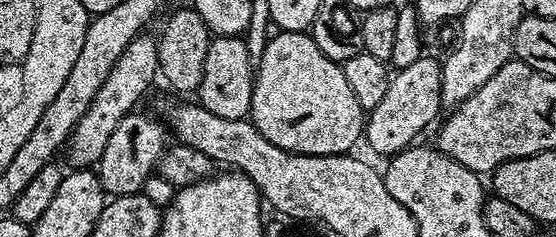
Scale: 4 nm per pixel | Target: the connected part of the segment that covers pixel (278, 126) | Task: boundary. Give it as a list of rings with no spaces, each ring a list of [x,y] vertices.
[[[280,32],[277,38],[267,41],[265,54],[261,54],[261,58],[257,61],[257,67],[255,68],[255,85],[251,95],[251,115],[249,119],[257,131],[265,134],[265,138],[269,138],[269,142],[273,142],[273,146],[281,146],[281,150],[289,150],[302,156],[341,156],[350,153],[354,149],[351,147],[358,140],[360,143],[361,137],[365,132],[365,113],[357,102],[357,97],[353,94],[352,88],[349,87],[349,82],[345,82],[345,74],[342,67],[326,57],[318,48],[313,36],[307,32]]]

